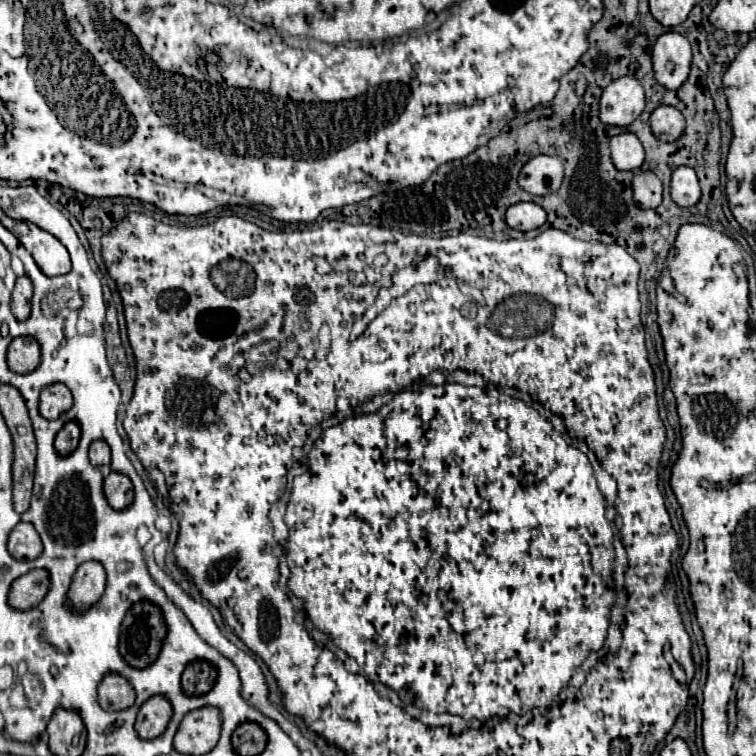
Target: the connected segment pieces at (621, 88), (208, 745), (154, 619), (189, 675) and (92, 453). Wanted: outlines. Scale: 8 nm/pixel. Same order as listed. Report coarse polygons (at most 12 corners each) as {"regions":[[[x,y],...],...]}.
{"regions":[[[619,77],[603,89],[599,119],[627,127],[645,109],[635,77]],[[201,707],[183,717],[173,747],[205,755],[217,745],[219,711]],[[135,603],[121,625],[119,653],[143,669],[165,635],[161,609]],[[193,661],[181,677],[185,695],[211,691],[217,671],[207,661]],[[93,441],[89,461],[93,467],[109,465],[109,445]]]}

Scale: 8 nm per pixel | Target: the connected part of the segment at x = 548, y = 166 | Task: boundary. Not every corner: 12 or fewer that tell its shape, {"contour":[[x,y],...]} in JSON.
{"contour":[[531,157],[519,171],[519,185],[531,195],[561,187],[557,157]]}

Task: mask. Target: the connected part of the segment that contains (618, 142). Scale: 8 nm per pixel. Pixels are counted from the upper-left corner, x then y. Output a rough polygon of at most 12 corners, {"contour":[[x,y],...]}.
{"contour":[[633,133],[609,141],[613,165],[635,171],[645,151]]}

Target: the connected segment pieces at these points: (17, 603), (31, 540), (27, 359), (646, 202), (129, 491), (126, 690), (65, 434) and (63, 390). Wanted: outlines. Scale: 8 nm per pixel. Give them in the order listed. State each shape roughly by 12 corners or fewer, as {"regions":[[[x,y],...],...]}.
{"regions":[[[45,569],[15,579],[7,601],[13,609],[33,609],[49,589]],[[17,523],[9,533],[15,559],[37,559],[43,551],[31,523]],[[17,337],[7,349],[15,373],[31,373],[41,361],[33,337]],[[637,171],[635,203],[641,209],[661,205],[661,179],[653,171]],[[111,471],[103,481],[109,505],[117,511],[133,503],[133,483]],[[109,673],[99,683],[97,701],[105,711],[135,703],[127,679]],[[69,421],[55,437],[55,451],[61,457],[79,445],[79,427]],[[63,383],[41,391],[39,413],[57,419],[73,405]]]}

